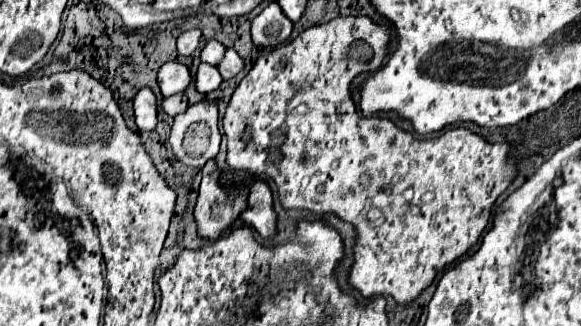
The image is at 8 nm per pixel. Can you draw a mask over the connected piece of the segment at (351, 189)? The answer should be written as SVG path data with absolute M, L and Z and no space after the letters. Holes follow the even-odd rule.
M338 16L330 22L324 24L316 24L304 32L300 32L294 40L282 44L280 48L262 54L254 66L250 68L250 72L244 76L244 80L238 84L238 88L232 94L232 100L226 108L224 114L224 134L228 140L228 156L226 156L226 164L230 166L230 170L238 176L266 176L268 180L274 180L280 192L280 202L284 206L284 210L310 210L314 214L327 215L334 214L341 220L346 220L354 226L356 230L356 244L354 244L354 264L350 266L348 272L348 284L358 290L364 298L372 298L376 294L390 294L398 304L402 306L410 306L422 290L426 290L432 280L436 278L438 272L442 272L446 266L450 266L452 262L456 262L462 254L466 254L480 238L480 234L484 232L484 228L490 222L492 216L492 206L496 204L498 196L512 184L512 180L518 176L518 168L510 158L510 150L512 146L508 142L502 144L490 144L486 142L482 136L470 132L468 128L450 128L446 132L442 132L440 136L434 138L414 138L414 134L400 130L390 118L380 118L380 116L364 116L364 114L356 114L356 106L354 100L350 98L350 86L354 82L356 76L360 76L362 72L376 72L390 48L390 28L386 24L376 24L372 18L368 16ZM250 126L250 140L244 146L244 128ZM424 190L434 190L434 192L468 192L468 198L434 198L434 202L430 204L422 204L420 196ZM406 204L416 204L418 210L416 214L410 214L406 210Z

